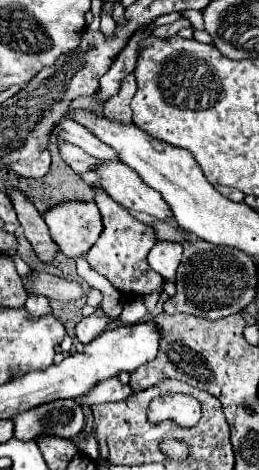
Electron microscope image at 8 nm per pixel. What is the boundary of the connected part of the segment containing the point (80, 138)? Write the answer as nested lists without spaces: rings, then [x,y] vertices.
[[[67,116],[61,118],[61,122],[57,122],[53,134],[55,134],[61,142],[75,144],[75,146],[83,148],[87,154],[95,156],[95,158],[103,158],[103,160],[107,160],[107,158],[109,158],[109,160],[119,160],[117,154],[115,154],[109,146],[101,144],[101,142],[99,142],[93,134],[89,134],[81,124],[77,124],[75,120],[71,120],[71,118],[67,118]]]

